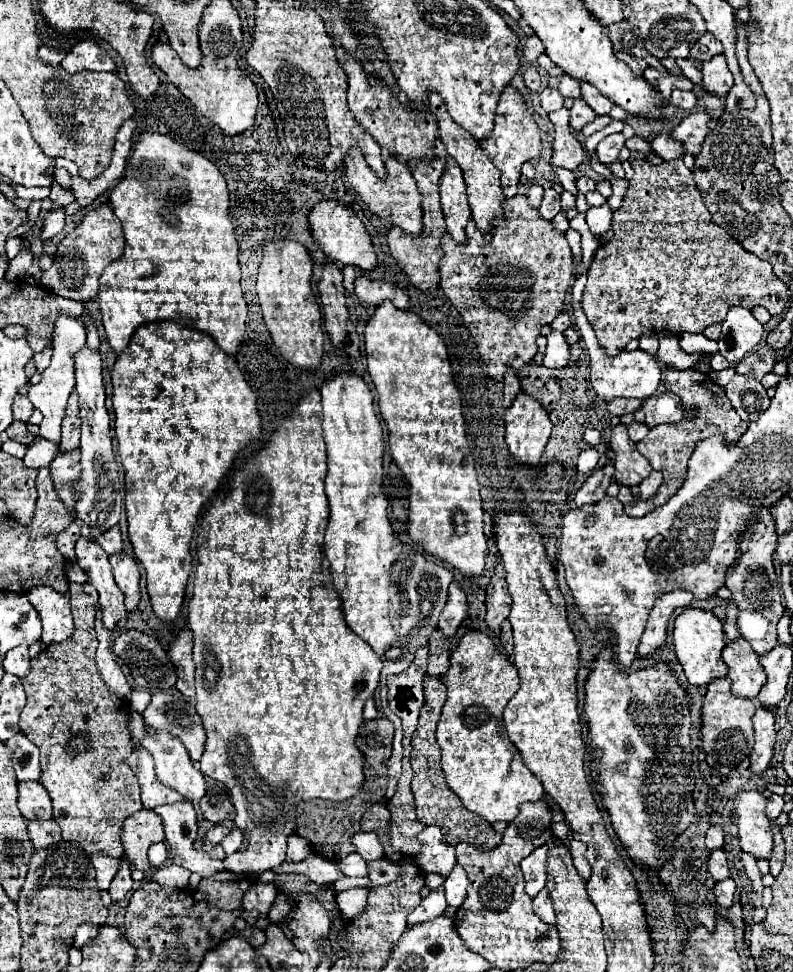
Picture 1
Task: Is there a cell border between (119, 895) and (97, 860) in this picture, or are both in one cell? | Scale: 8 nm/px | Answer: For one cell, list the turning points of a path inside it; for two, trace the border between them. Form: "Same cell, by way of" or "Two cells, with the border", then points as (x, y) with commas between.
Two cells, with the border (108, 890), (108, 887), (110, 886), (112, 879), (114, 879), (116, 873), (119, 871), (121, 858)

